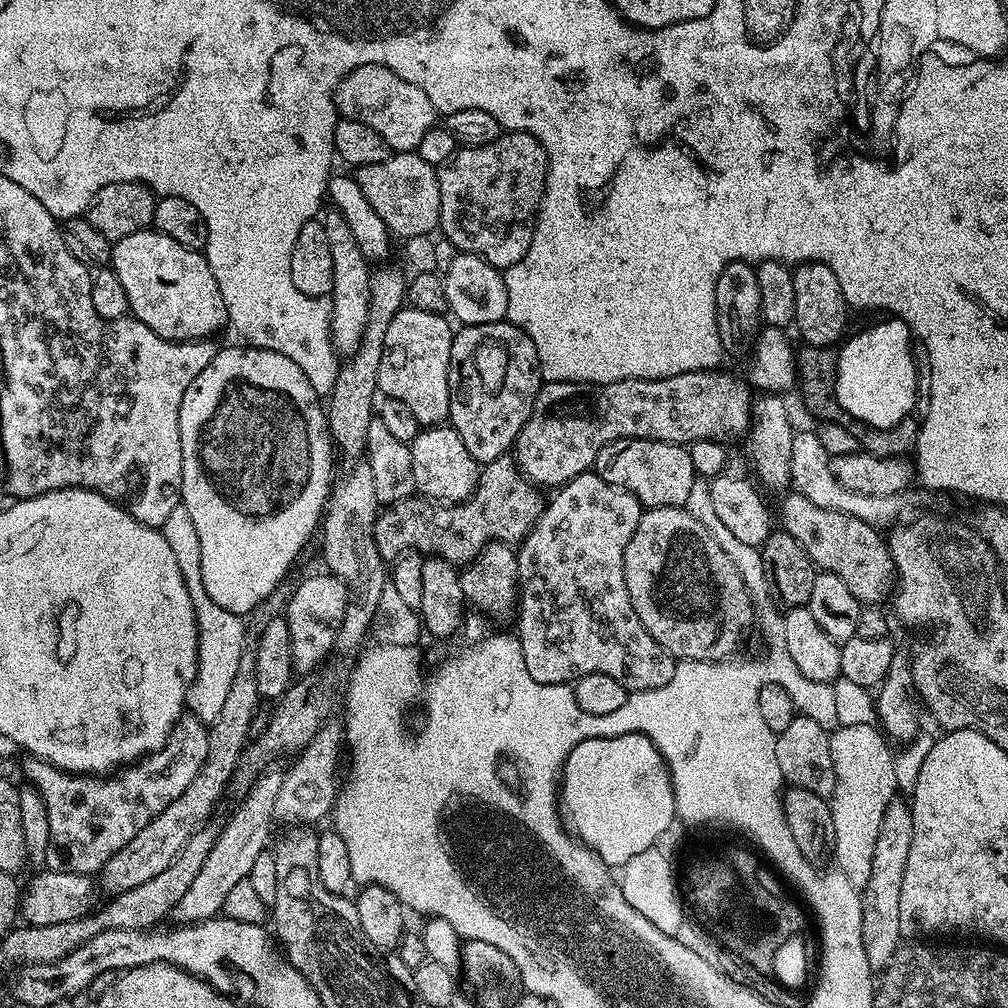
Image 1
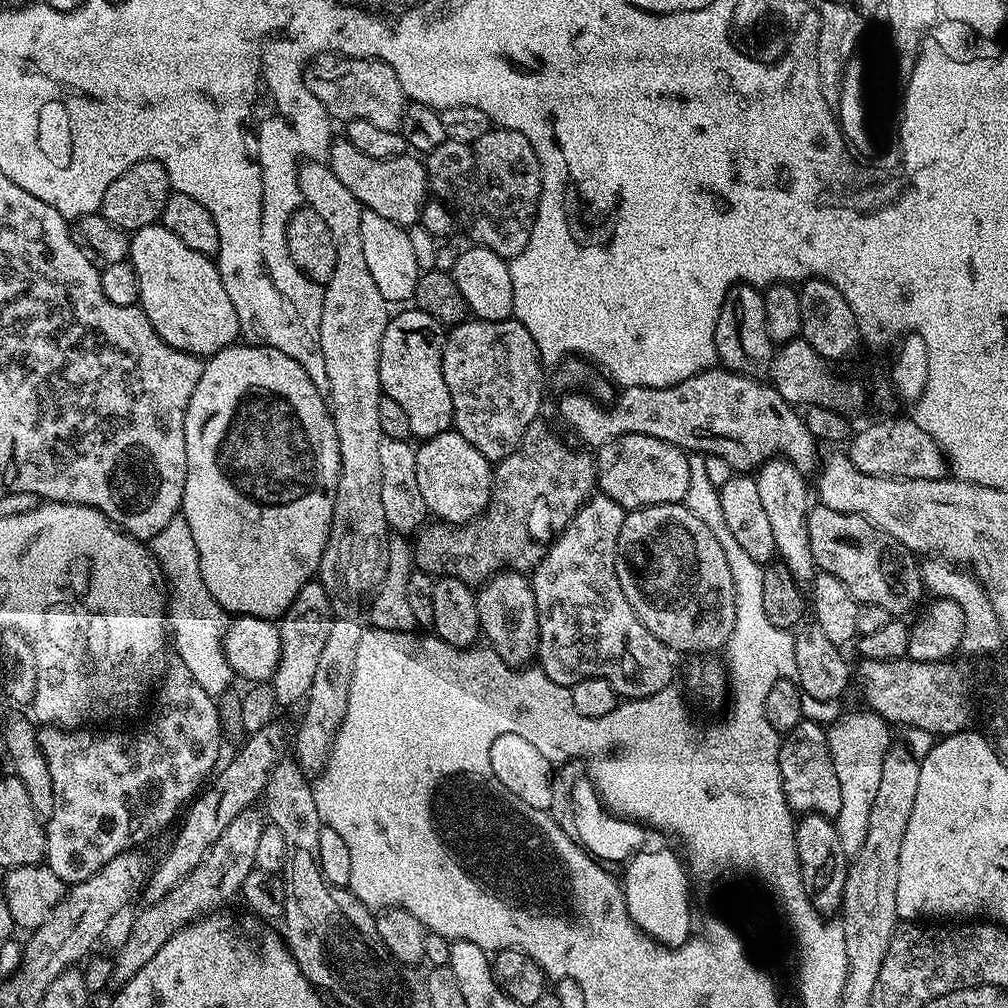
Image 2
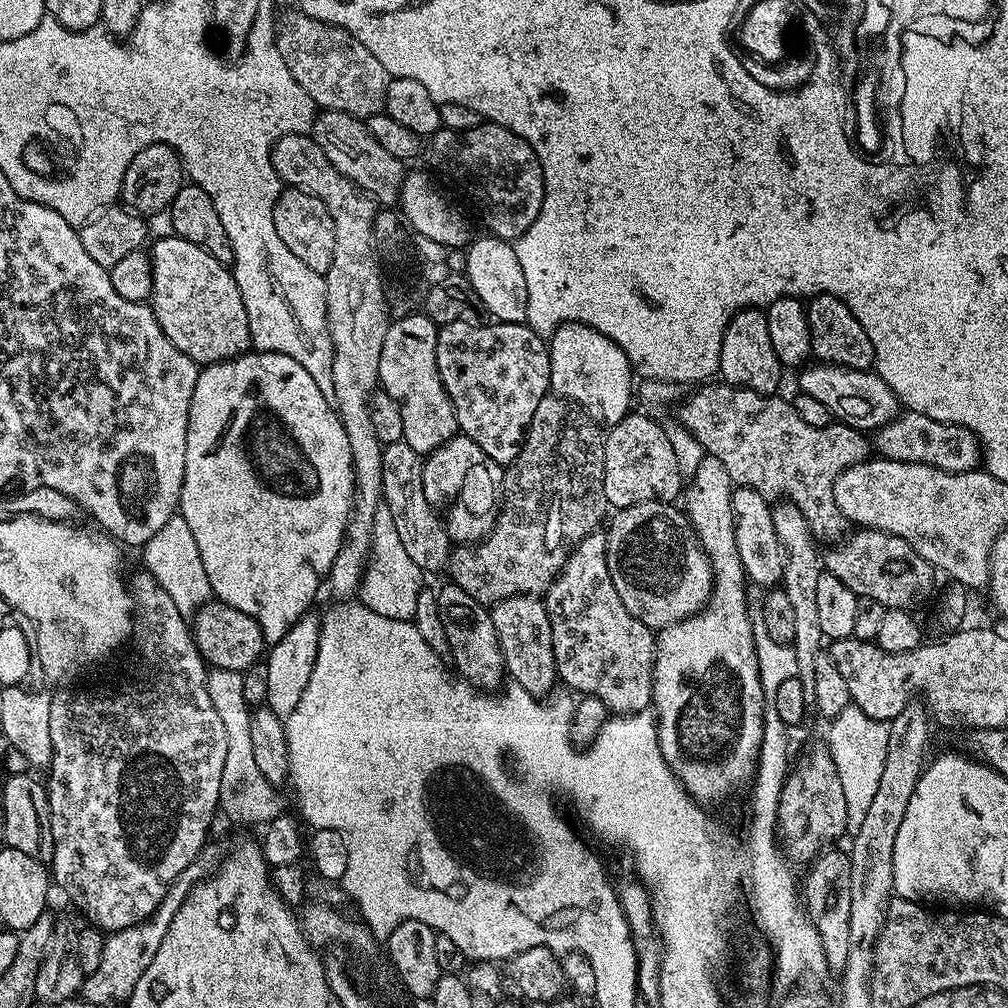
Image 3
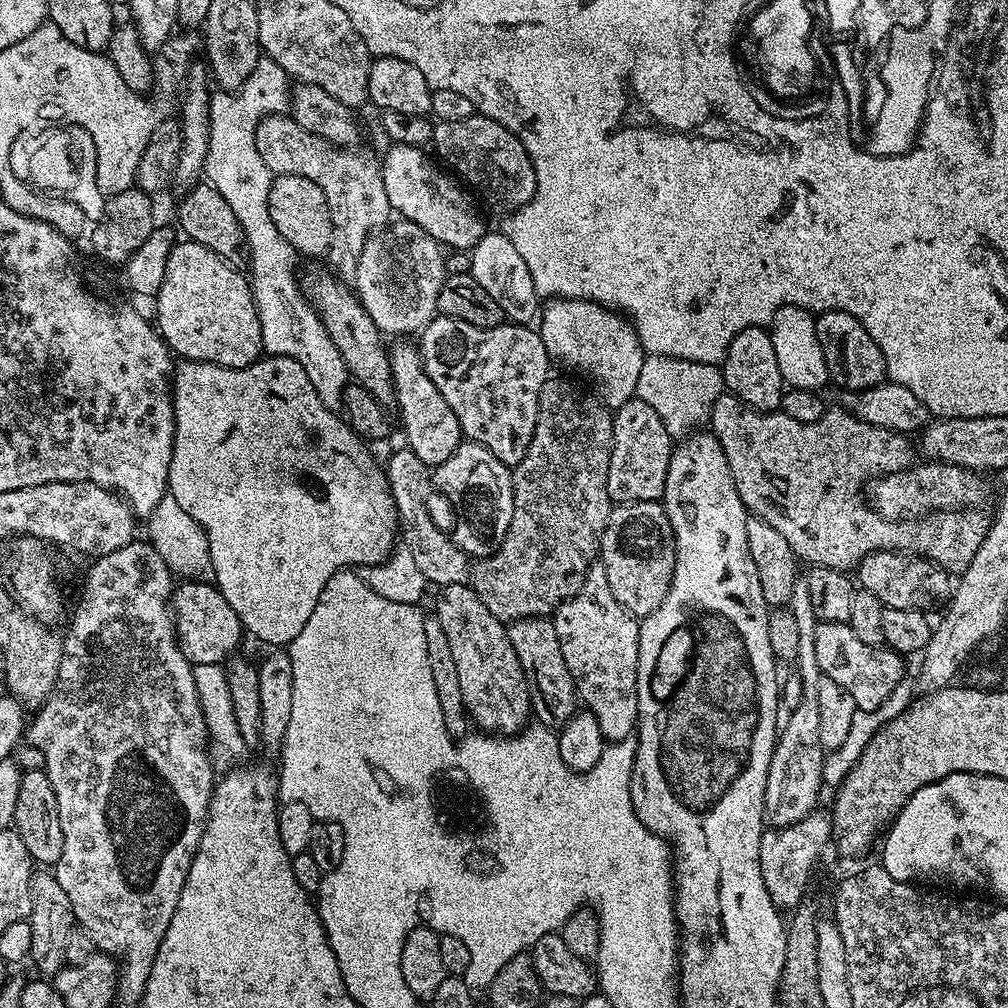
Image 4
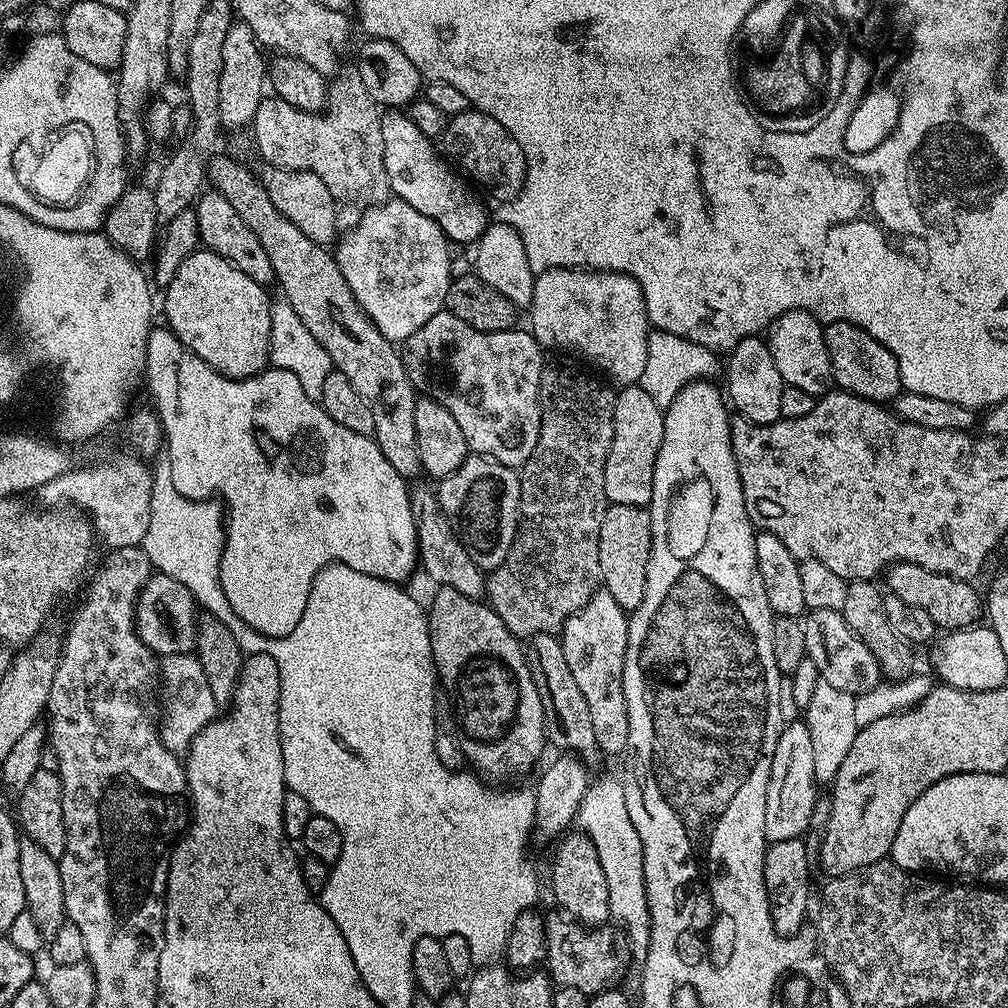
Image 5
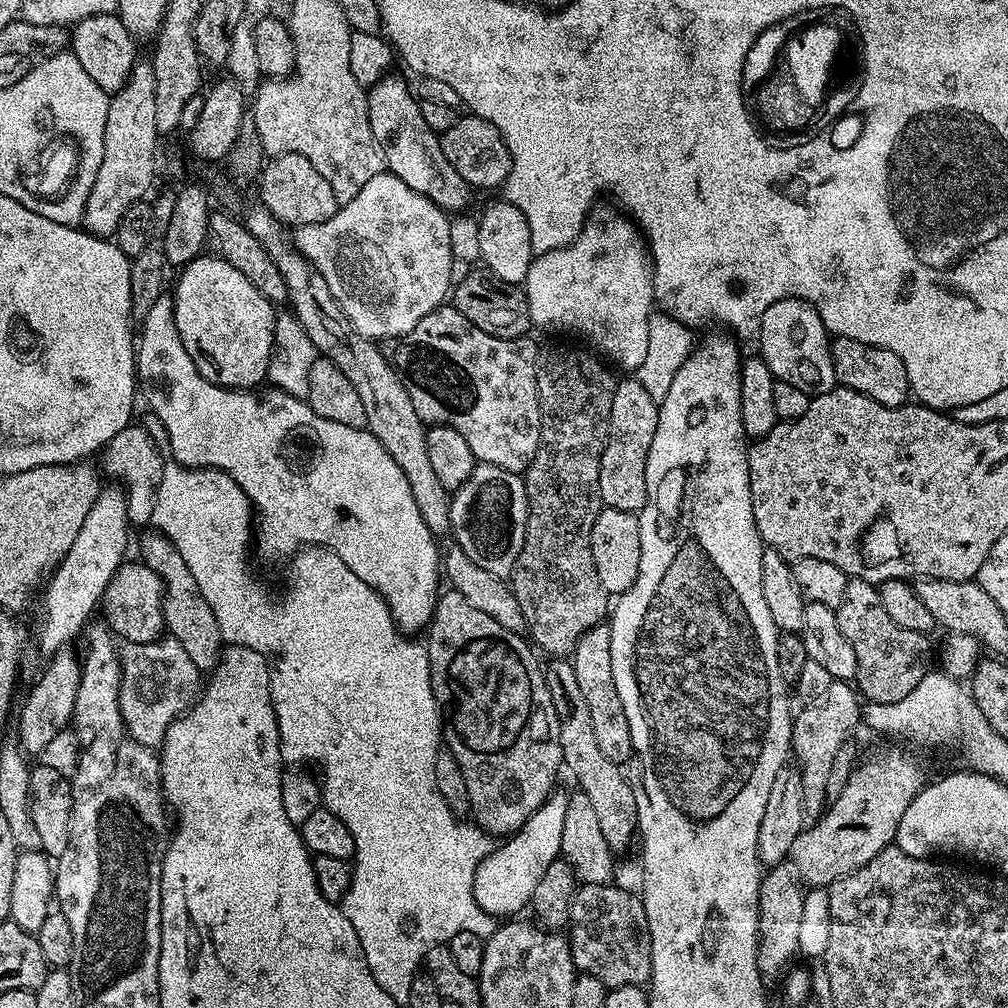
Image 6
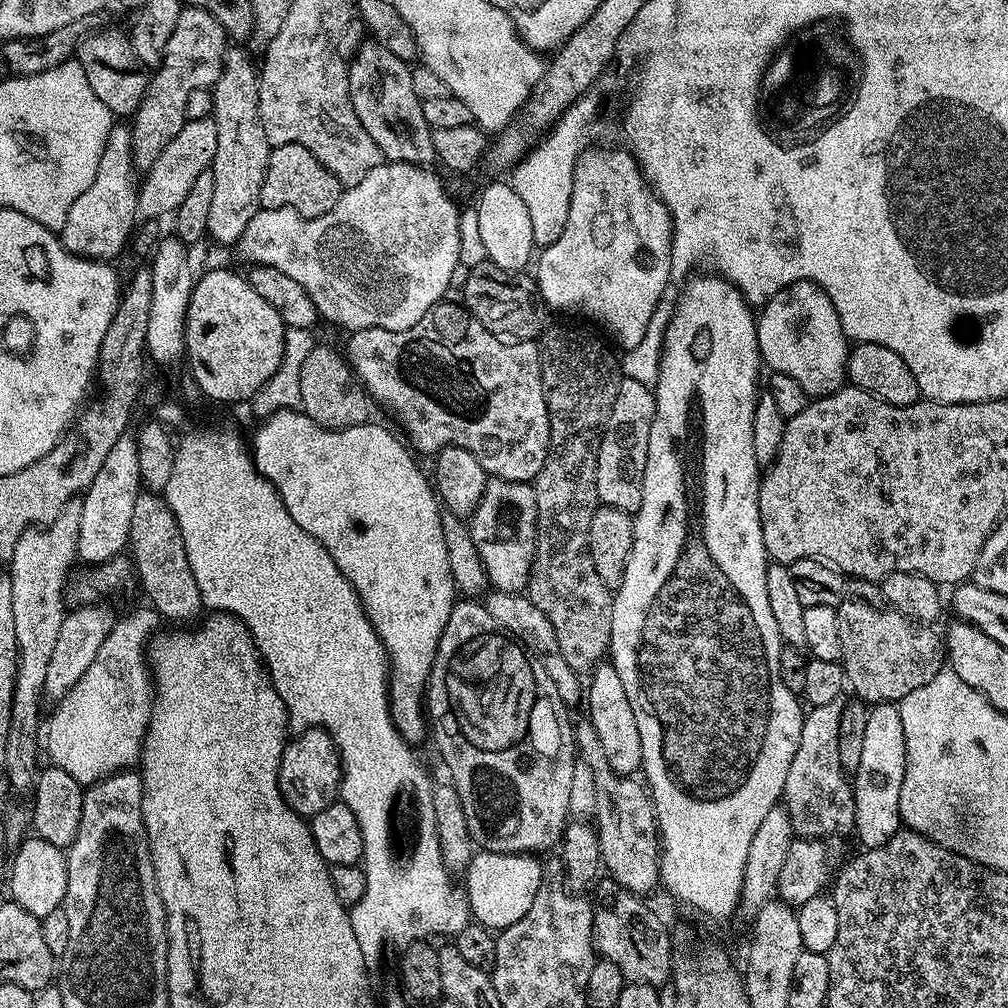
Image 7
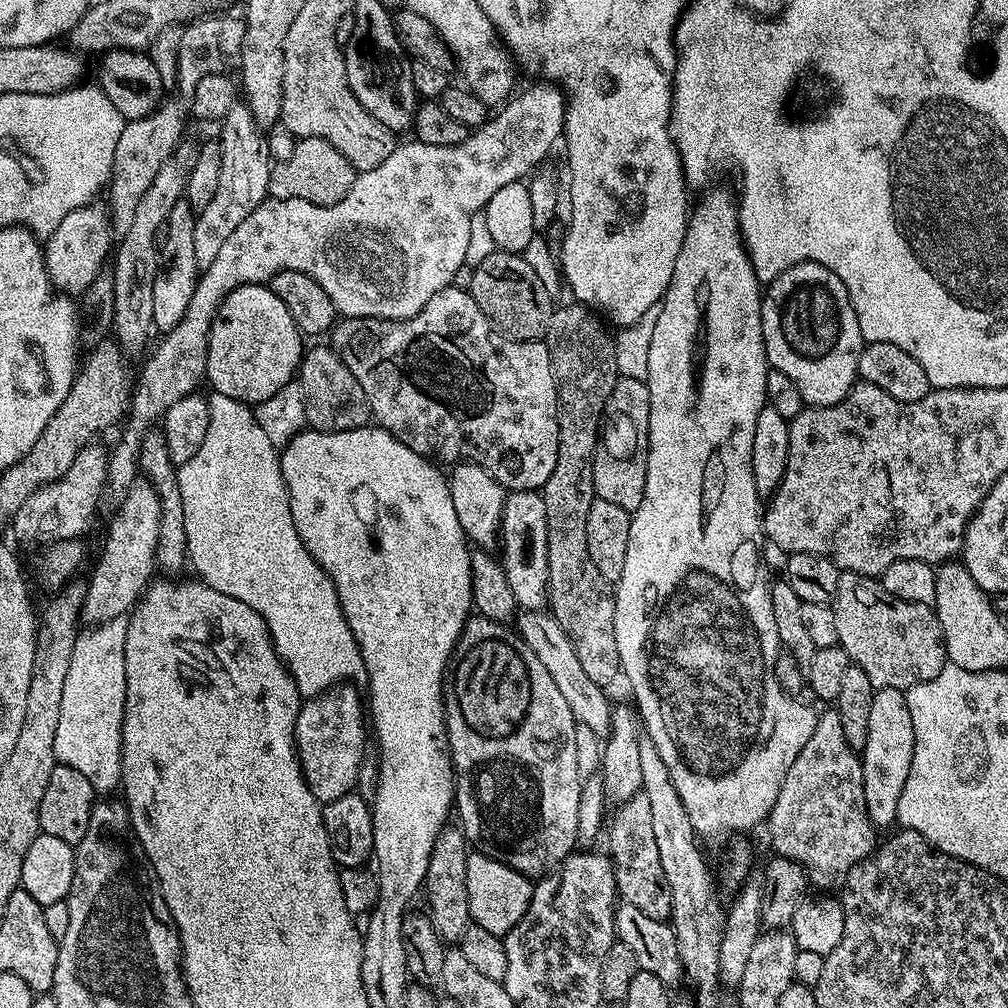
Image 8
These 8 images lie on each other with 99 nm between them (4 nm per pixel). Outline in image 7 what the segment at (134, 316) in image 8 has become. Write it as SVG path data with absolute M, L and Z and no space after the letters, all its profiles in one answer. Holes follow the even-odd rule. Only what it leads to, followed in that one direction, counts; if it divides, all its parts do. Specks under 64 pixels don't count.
M212 116L188 120L182 130L158 154L154 166L150 166L143 173L136 193L136 214L141 221L160 220L164 216L171 217L182 206L186 193L194 187L198 174L209 171L214 162L214 150L218 150L218 126Z

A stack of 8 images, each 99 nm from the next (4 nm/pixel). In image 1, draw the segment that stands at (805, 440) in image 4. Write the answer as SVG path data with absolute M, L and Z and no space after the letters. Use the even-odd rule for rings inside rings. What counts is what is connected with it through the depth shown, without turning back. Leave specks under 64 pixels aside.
M709 370L706 372L687 372L686 374L678 374L670 378L662 378L661 380L619 380L618 382L610 382L609 384L601 384L599 387L594 384L567 384L561 380L553 380L545 383L540 389L538 398L534 402L534 406L530 410L530 418L526 418L526 426L522 426L522 430L518 434L514 445L514 463L533 484L541 489L555 490L560 485L570 482L578 474L589 471L596 463L596 456L607 444L614 443L615 440L657 440L658 442L670 442L671 444L689 445L693 440L718 440L721 442L729 442L735 436L743 437L752 426L752 405L754 403L754 392L751 387L743 379L740 380L736 376L731 376L725 370Z

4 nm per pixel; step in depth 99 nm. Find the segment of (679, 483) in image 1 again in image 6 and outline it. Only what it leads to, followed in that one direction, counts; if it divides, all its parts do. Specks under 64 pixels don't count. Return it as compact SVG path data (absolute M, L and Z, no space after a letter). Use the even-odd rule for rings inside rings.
M621 379L617 383L610 410L608 441L604 443L604 453L600 455L598 482L603 507L639 514L646 506L646 458L650 454L650 442L654 442L654 430L658 430L659 417L658 402L646 394L639 380Z

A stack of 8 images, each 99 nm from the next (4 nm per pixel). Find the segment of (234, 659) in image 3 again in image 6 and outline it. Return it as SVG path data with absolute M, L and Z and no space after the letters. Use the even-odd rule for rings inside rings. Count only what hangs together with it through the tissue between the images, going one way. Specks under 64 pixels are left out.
M125 562L120 565L119 570L110 578L110 582L104 591L102 601L102 612L104 608L103 619L106 621L109 629L121 641L128 644L143 644L152 646L157 643L156 640L165 631L164 624L164 583L150 566L143 562Z

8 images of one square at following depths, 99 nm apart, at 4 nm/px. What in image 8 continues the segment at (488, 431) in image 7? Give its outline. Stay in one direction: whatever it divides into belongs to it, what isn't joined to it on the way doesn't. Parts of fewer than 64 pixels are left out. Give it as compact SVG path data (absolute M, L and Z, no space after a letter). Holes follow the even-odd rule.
M449 286L438 290L438 294L434 294L434 298L430 298L430 302L426 302L426 306L422 306L422 310L411 316L409 320L349 316L341 319L331 329L331 336L331 347L335 348L337 354L342 358L342 362L346 362L346 366L350 366L350 374L354 374L354 378L358 378L358 386L362 386L362 390L366 394L371 419L379 427L397 436L406 446L410 446L410 450L414 450L420 456L435 458L437 461L460 461L482 466L482 470L490 473L508 492L535 492L543 489L550 474L554 474L554 462L558 462L560 403L558 402L554 366L548 345L543 339L514 340L506 338L503 332L492 327L486 314L482 314L482 310L478 310L478 302L474 302L474 298L465 289Z

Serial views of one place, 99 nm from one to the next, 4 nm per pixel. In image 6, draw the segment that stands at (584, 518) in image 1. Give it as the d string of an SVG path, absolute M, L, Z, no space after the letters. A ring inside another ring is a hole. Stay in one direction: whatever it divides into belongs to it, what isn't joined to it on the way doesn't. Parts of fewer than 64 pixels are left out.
M607 623L594 626L582 634L570 657L574 666L574 675L578 678L578 687L590 710L590 719L594 721L594 734L602 754L615 764L623 765L624 760L632 760L632 739L630 738L630 722L626 722L626 710L622 710L622 698L618 698L618 686L614 686L614 666L610 663L611 627Z

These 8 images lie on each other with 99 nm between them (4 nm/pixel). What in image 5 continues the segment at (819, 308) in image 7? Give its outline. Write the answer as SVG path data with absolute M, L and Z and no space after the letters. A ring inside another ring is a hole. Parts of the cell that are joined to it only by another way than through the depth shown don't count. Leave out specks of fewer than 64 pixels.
M800 308L793 312L783 312L772 321L766 332L766 339L770 354L774 354L774 366L778 366L778 374L782 374L787 387L806 390L806 394L817 398L829 391L832 384L830 358L826 354L824 329L815 316Z

